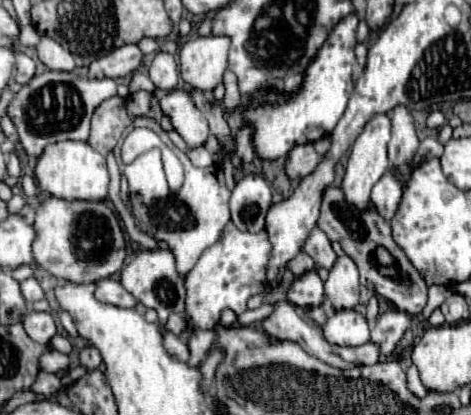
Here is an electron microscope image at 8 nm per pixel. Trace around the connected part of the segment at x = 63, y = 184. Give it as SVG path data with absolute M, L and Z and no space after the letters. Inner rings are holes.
M60 141L44 147L36 159L34 175L44 193L58 195L60 199L106 199L108 197L108 171L106 159L84 141Z

